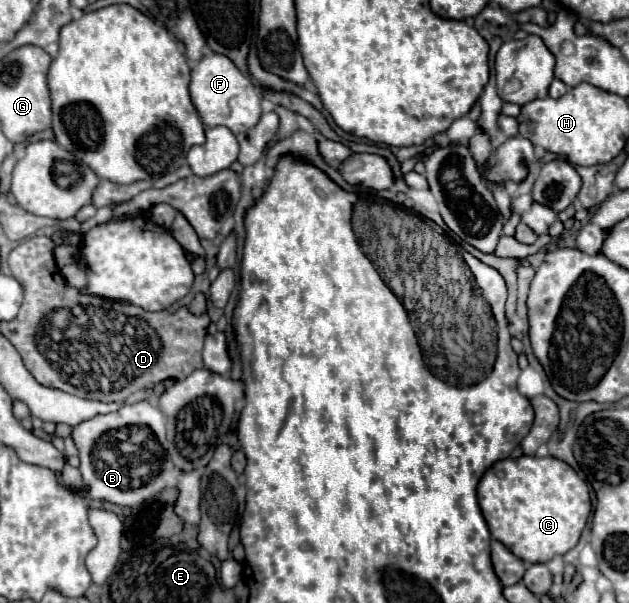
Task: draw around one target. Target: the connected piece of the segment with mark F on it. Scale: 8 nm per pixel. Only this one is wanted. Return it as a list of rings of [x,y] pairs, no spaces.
[[[211,54],[205,56],[193,70],[191,70],[191,84],[189,84],[191,100],[203,120],[205,126],[225,126],[233,134],[251,130],[261,116],[261,90],[251,82],[251,78],[241,72],[227,56]]]

